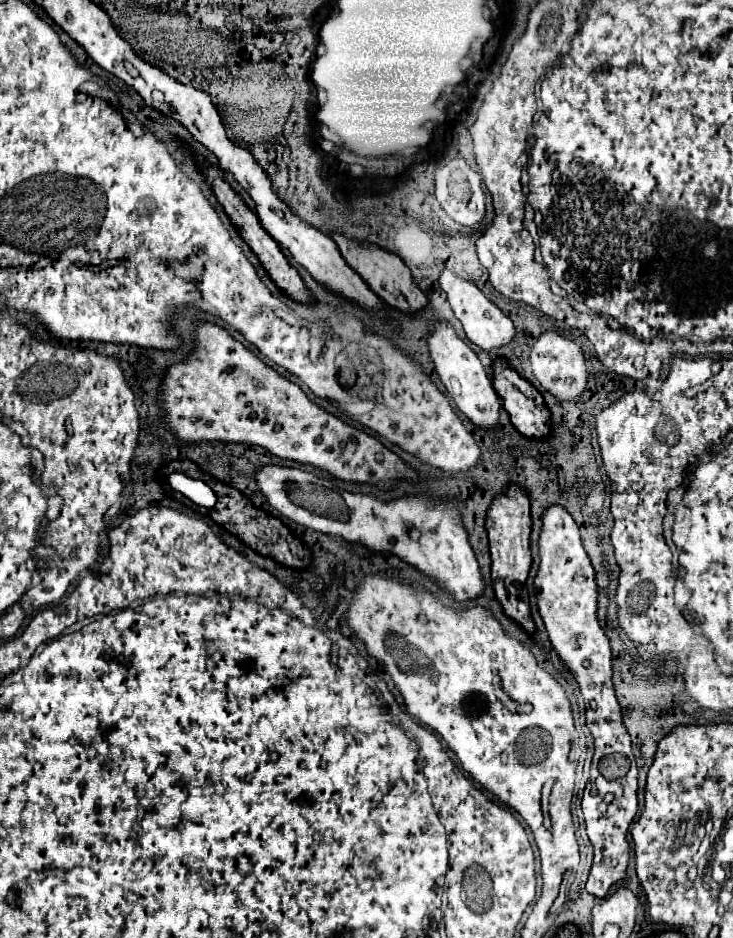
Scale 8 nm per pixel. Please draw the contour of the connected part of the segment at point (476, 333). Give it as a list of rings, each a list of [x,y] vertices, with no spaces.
[[[445,269],[439,277],[439,283],[441,283],[441,289],[447,293],[447,301],[455,313],[455,317],[461,321],[463,329],[465,329],[465,335],[467,339],[481,347],[483,351],[491,351],[491,349],[497,349],[497,347],[503,347],[503,345],[509,345],[515,337],[515,327],[513,327],[513,321],[497,307],[493,305],[473,283],[457,277],[455,273],[451,273],[449,269]]]

